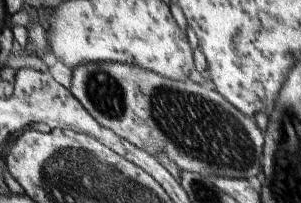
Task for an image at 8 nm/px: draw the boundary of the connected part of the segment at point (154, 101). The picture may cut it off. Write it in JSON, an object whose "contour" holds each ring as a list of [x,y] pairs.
{"contour":[[[85,61],[72,68],[70,91],[99,124],[155,158],[157,152],[165,152],[181,171],[248,179],[257,176],[262,168],[263,131],[257,127],[254,117],[235,108],[213,85],[174,81],[133,63]]]}

